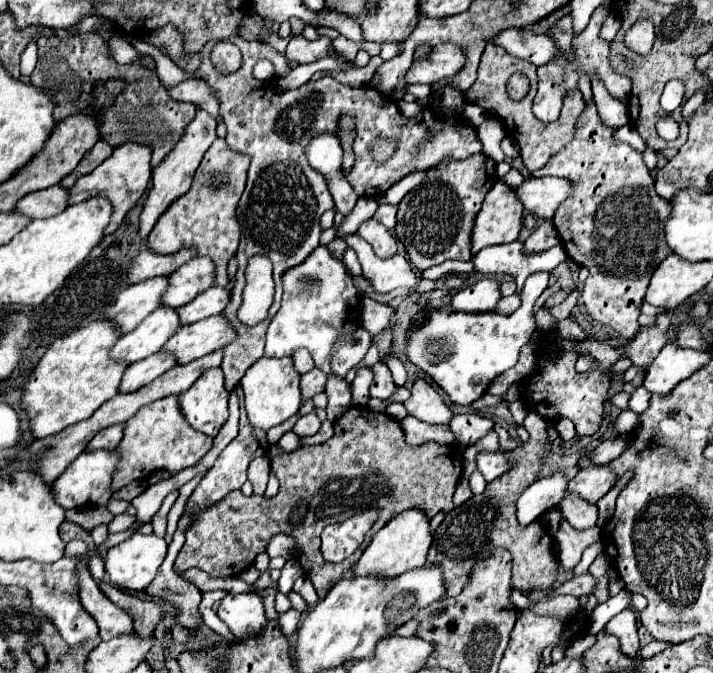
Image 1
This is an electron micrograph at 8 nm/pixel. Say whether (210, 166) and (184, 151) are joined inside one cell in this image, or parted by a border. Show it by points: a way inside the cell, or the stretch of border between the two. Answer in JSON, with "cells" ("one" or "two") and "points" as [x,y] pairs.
{"cells":"two","points":[[155,226],[162,218],[162,215],[164,215],[165,210],[191,189],[195,172],[205,152],[218,138]]}

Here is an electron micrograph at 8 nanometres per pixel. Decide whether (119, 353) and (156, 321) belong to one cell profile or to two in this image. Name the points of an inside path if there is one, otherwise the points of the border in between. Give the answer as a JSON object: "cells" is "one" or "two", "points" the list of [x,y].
{"cells":"one","points":[[136,341]]}

